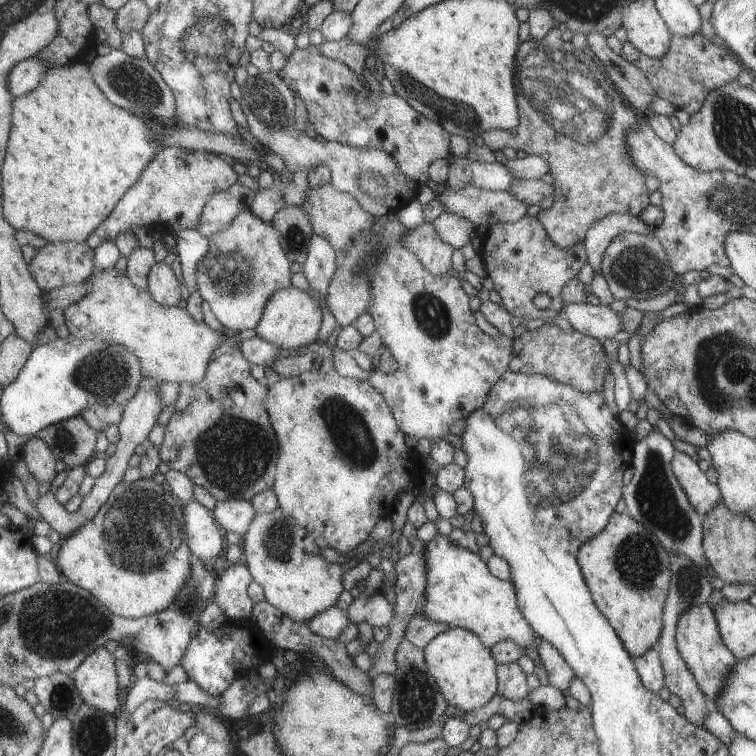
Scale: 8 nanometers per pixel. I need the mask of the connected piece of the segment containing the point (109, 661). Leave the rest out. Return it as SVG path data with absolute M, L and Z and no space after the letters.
M104 646L87 656L72 677L84 703L98 708L100 712L114 715L120 706L120 686L114 658Z

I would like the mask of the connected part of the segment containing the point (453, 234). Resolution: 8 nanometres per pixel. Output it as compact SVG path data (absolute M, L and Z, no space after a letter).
M444 211L433 221L433 226L438 234L450 246L458 250L471 242L476 228L467 218Z

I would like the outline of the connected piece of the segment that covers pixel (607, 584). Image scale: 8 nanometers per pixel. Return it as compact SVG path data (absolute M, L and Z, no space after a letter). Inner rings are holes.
M627 512L612 514L607 526L602 532L588 538L580 546L576 555L576 562L580 563L587 586L591 589L595 604L608 622L615 628L616 634L623 641L628 654L633 658L643 656L644 653L657 646L663 630L663 611L666 609L668 592L671 586L672 571L670 553L663 543L647 527L642 526Z

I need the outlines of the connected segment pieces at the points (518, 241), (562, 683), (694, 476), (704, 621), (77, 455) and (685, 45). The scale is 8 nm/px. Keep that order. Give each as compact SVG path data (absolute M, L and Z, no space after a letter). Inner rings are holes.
M525 215L517 224L494 224L491 225L489 231L482 237L483 242L481 250L478 252L482 256L482 260L486 262L488 276L492 279L493 289L498 292L501 298L501 304L510 311L512 316L517 318L525 317L528 320L541 318L547 320L558 316L565 302L562 300L561 290L568 280L572 280L574 276L578 276L576 272L586 264L592 262L591 254L586 250L583 244L574 246L572 250L562 250L552 242L551 237L547 234L546 228L537 217ZM537 294L548 294L551 298L551 304L545 309L538 308L533 300Z
M546 640L540 641L538 646L541 662L548 672L548 685L558 688L561 692L568 690L570 682L576 677L566 659Z
M676 450L672 466L692 508L704 521L706 514L720 503L722 494L720 487L708 482L707 473L699 466L699 462L684 452Z
M708 603L684 610L684 614L678 620L678 628L676 628L676 642L682 658L687 662L690 672L694 675L696 684L714 705L716 698L722 694L722 690L726 686L726 678L730 676L730 670L734 668L737 658L731 650L728 650L723 641L719 632L718 620L715 618L715 611L712 611Z
M80 414L46 426L35 436L46 442L55 459L62 460L70 469L85 466L97 454L98 433Z
M701 32L690 38L673 35L670 50L662 58L650 58L642 54L631 42L624 41L622 56L645 72L658 98L671 102L677 109L683 109L692 98L704 101L711 90L737 80L736 76L740 74L738 58L734 58L730 50L716 46Z

